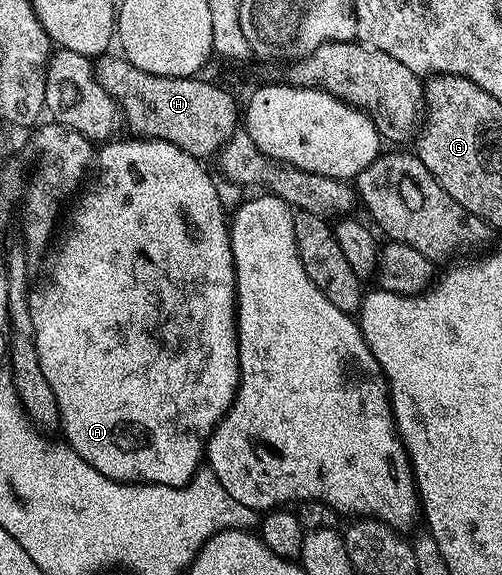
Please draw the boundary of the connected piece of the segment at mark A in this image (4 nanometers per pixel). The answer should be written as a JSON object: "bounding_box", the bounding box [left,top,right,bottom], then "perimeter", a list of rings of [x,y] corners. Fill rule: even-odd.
{"bounding_box":[29,136,237,486],"perimeter":[[[129,136],[126,142],[117,141],[110,140],[96,151],[93,179],[91,174],[76,195],[73,211],[65,222],[65,231],[61,239],[60,234],[56,239],[57,250],[50,249],[44,255],[45,275],[38,286],[36,283],[35,292],[29,295],[31,324],[35,324],[35,348],[39,352],[39,368],[43,368],[47,384],[51,384],[61,413],[60,433],[65,433],[64,441],[80,458],[116,482],[186,486],[202,465],[209,435],[221,423],[221,417],[229,411],[233,397],[237,395],[237,273],[233,267],[229,228],[226,219],[193,218],[193,205],[212,207],[215,198],[209,192],[193,195],[193,178],[185,174],[187,156],[175,148],[175,144],[136,136]]]}

